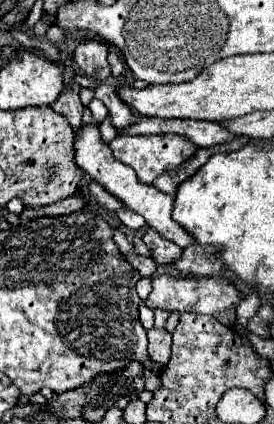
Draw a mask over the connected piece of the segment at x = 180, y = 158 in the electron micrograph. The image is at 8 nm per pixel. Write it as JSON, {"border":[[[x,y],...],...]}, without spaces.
{"border":[[[156,134],[156,136],[116,136],[110,142],[112,154],[114,158],[118,158],[120,162],[132,166],[138,174],[138,178],[146,184],[152,184],[158,176],[166,174],[168,170],[176,170],[182,162],[186,162],[188,158],[192,158],[198,150],[198,146],[194,142],[190,142],[184,136],[178,134]]]}

